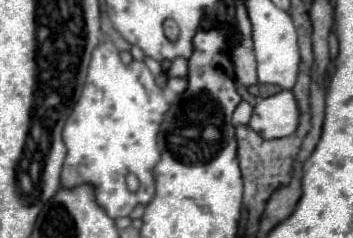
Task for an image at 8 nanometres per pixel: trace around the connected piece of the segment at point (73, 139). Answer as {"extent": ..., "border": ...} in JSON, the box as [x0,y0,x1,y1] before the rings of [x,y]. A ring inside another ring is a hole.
{"extent":[62,36,168,218],"border":[[[102,36],[98,48],[92,52],[84,92],[64,126],[68,154],[62,168],[62,186],[72,188],[80,182],[94,184],[98,204],[104,206],[112,218],[128,216],[136,204],[148,204],[154,198],[152,170],[160,160],[156,134],[166,110],[168,102],[146,64],[122,64],[112,40]],[[128,172],[138,176],[142,194],[128,190],[124,180]]]}

